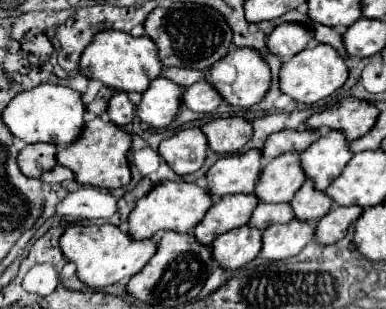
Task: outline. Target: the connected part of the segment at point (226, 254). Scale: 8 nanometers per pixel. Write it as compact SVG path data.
M248 225L220 235L212 243L212 259L222 269L242 269L260 253L260 233Z

